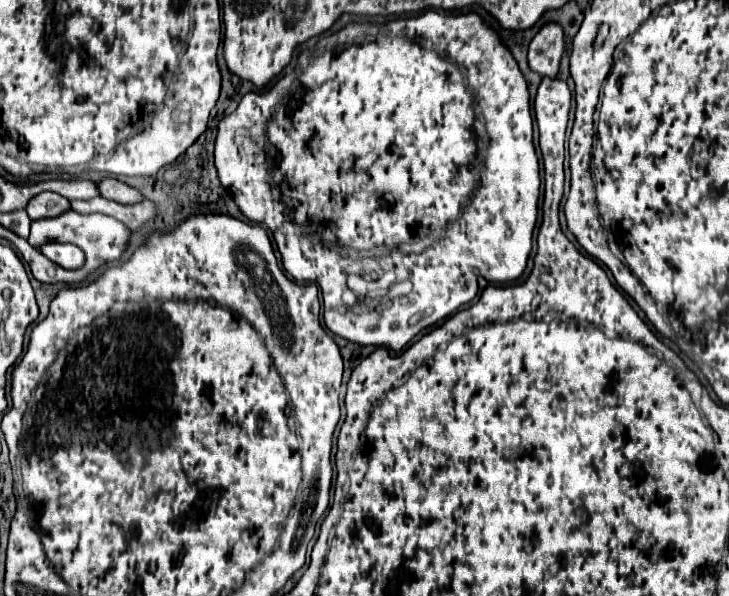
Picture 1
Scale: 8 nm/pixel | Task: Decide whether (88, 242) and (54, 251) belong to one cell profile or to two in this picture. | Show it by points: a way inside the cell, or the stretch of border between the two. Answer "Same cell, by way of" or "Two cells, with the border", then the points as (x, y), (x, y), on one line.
Two cells, with the border (77, 269), (82, 268), (84, 266), (84, 261), (86, 260), (86, 256), (84, 255), (83, 250), (79, 248), (79, 246)

